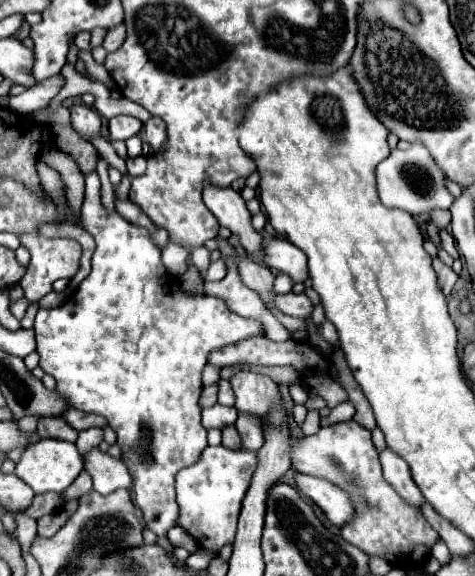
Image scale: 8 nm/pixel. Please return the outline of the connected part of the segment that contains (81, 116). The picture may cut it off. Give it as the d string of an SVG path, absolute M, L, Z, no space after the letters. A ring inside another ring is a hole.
M80 103L70 107L70 119L72 119L72 127L76 133L80 133L80 137L90 139L94 135L100 133L100 115L98 111L94 111L92 107Z

